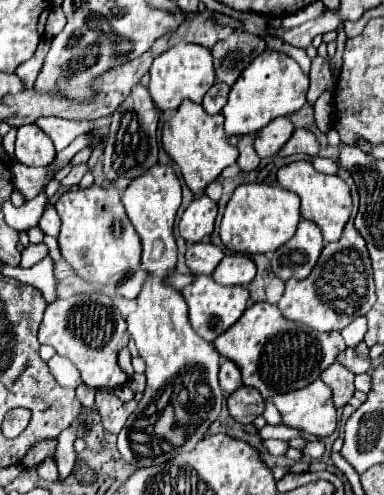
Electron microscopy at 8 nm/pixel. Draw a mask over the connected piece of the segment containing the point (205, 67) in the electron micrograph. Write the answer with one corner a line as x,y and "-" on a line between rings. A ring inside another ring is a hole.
180,42
176,46
172,46
168,52
160,54
152,68
150,68
150,96
154,100
154,104
160,110
166,108
176,108
182,100
194,100
194,102
202,102
204,94
208,92
208,88
214,84
216,76
214,76
214,68
212,68
212,54
208,48
200,46
200,44
186,44

